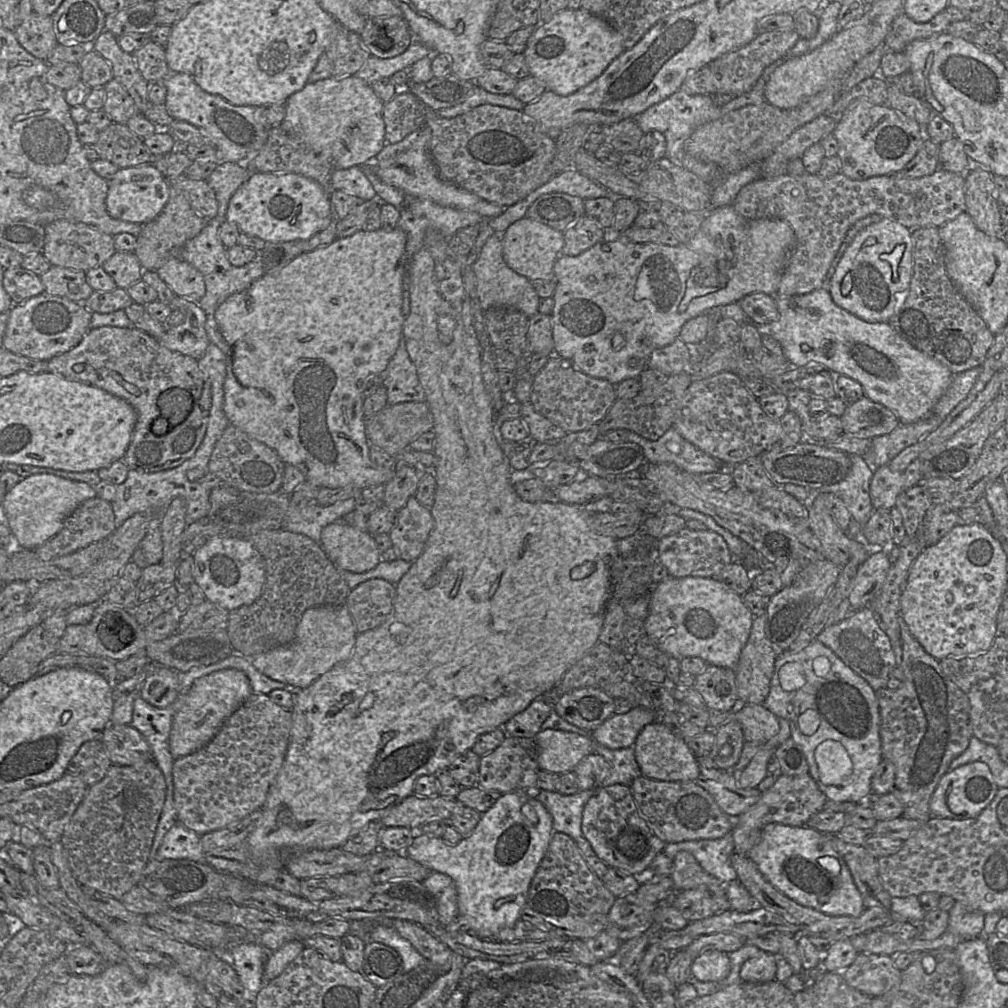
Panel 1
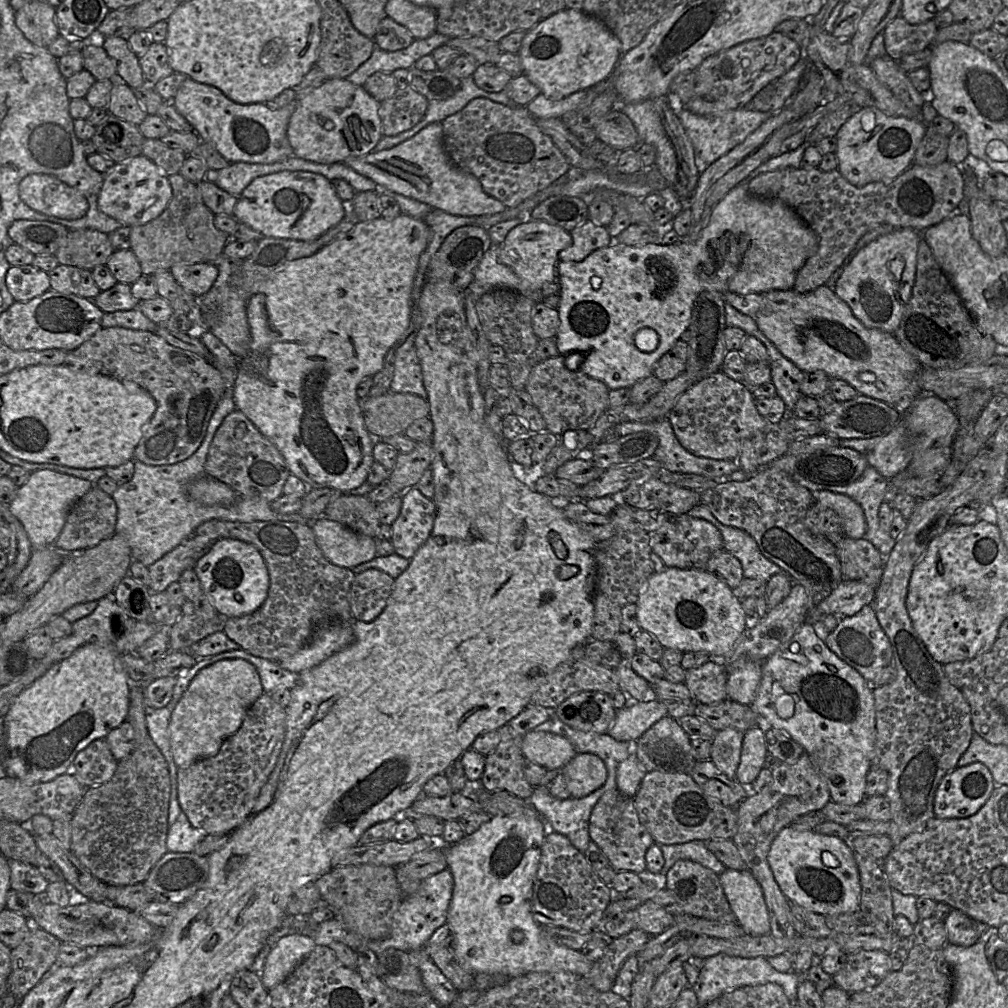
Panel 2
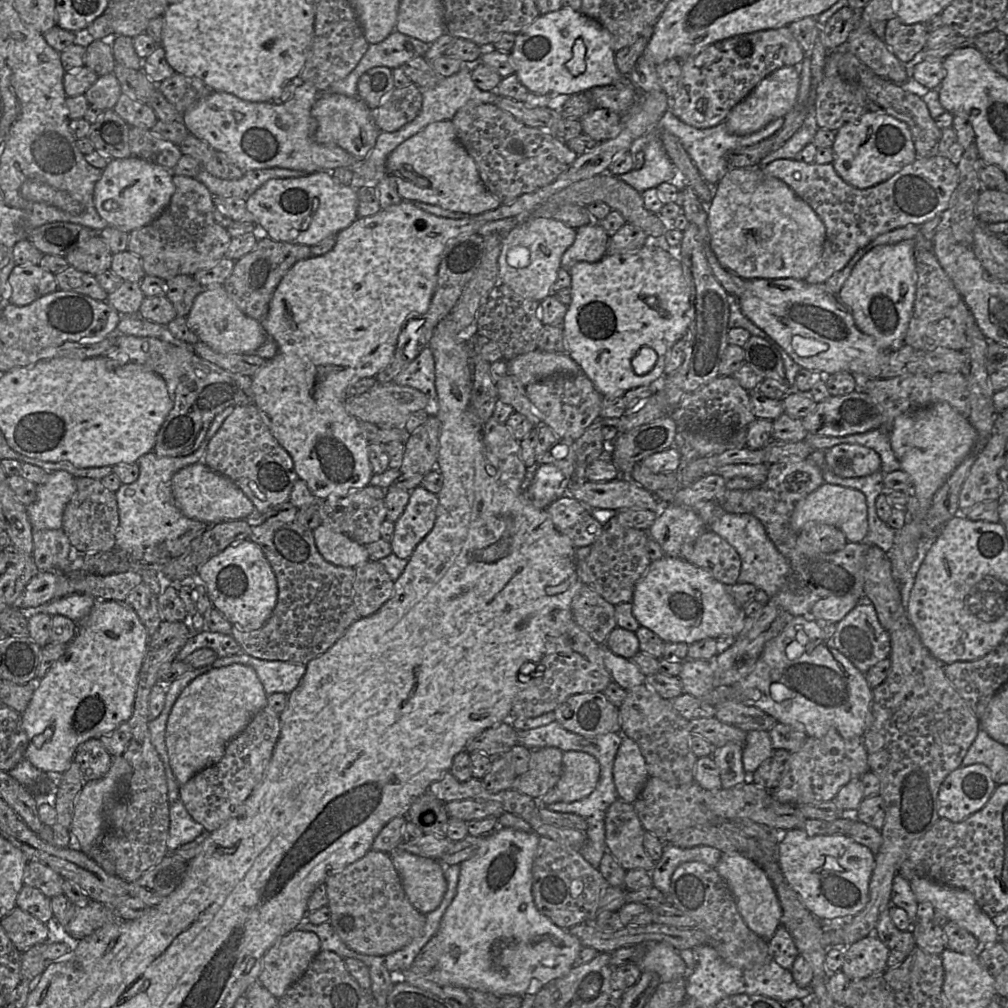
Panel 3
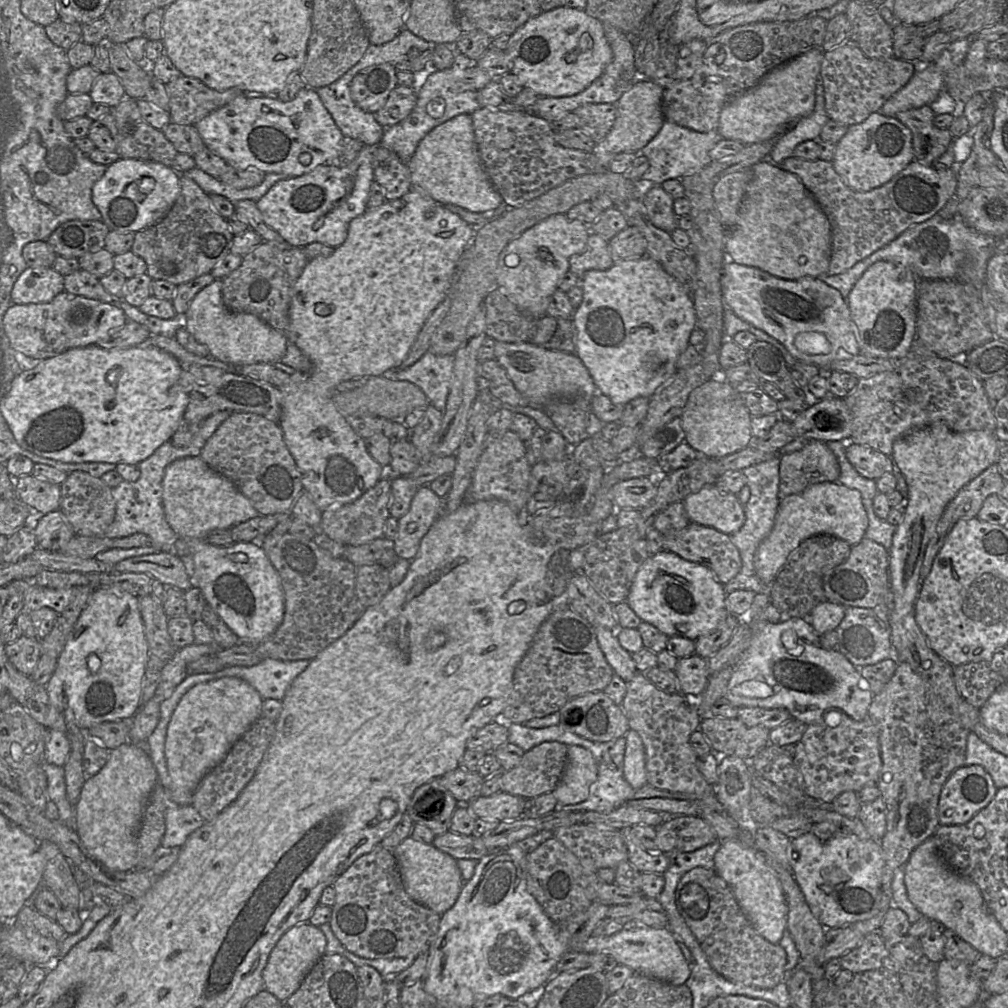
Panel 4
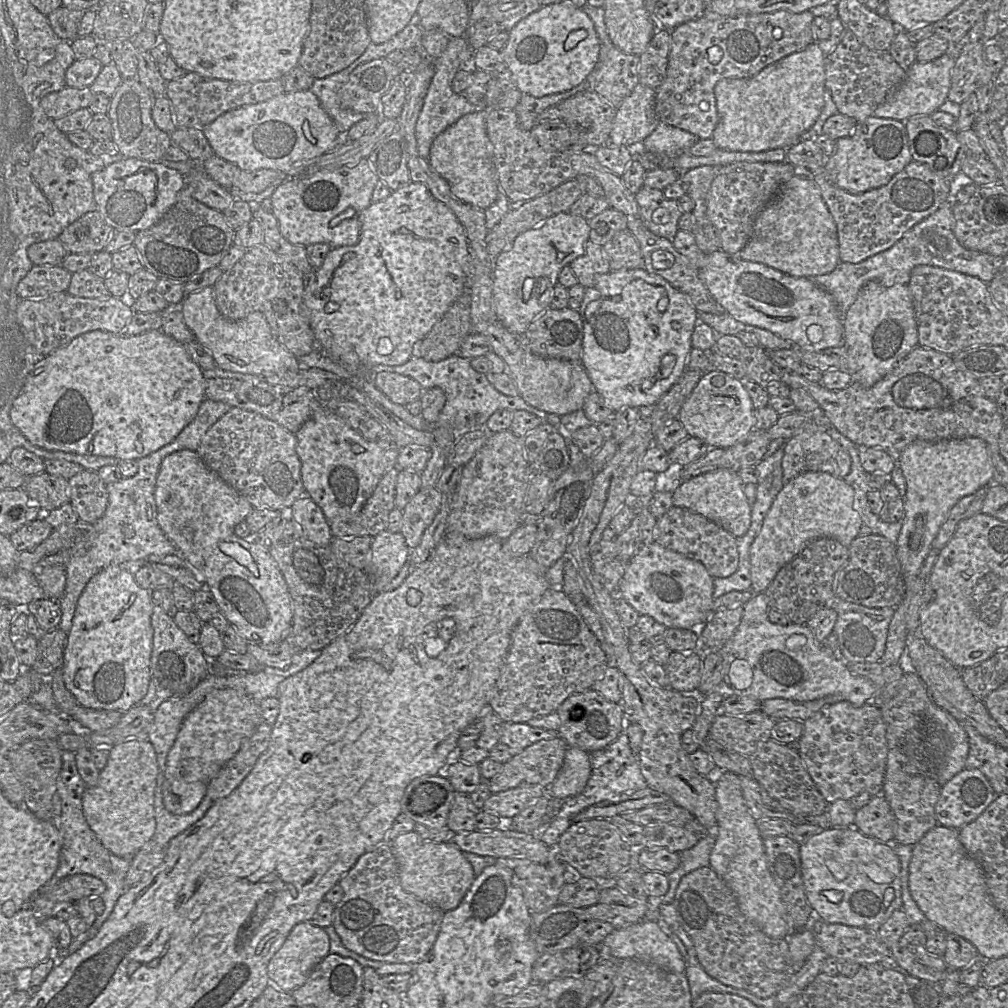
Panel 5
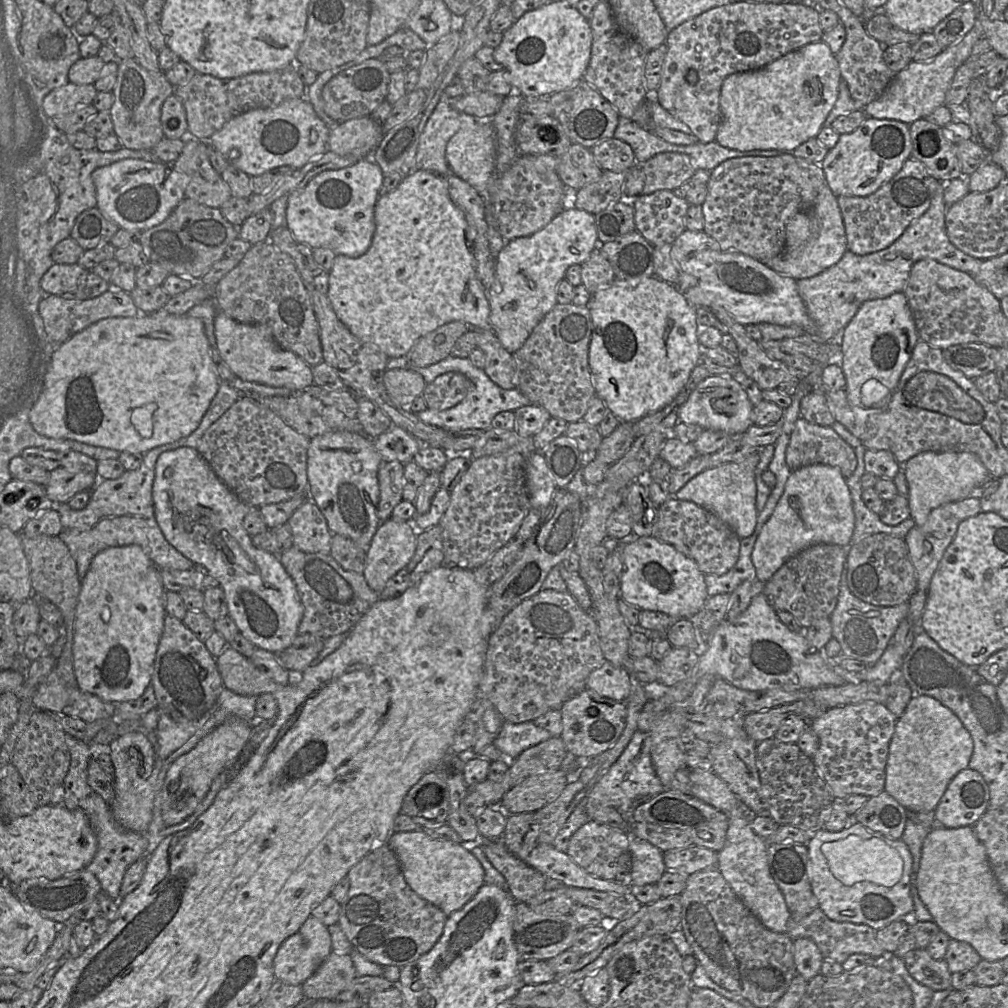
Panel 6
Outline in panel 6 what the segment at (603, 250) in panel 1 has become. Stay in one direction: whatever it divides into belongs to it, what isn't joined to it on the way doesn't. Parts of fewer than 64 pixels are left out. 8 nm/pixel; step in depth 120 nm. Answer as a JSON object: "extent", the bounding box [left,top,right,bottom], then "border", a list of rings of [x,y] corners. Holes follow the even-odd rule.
{"extent":[588,184,847,422],"border":[[[825,184],[809,209],[795,213],[787,221],[784,250],[766,265],[782,275],[800,280],[816,276],[838,263],[847,250],[847,237],[837,197]],[[655,276],[634,280],[615,279],[609,286],[603,287],[592,294],[588,308],[592,321],[588,360],[596,396],[603,400],[606,407],[621,422],[638,421],[671,403],[677,394],[684,388],[692,370],[700,363],[700,357],[703,353],[703,349],[698,341],[701,327],[697,321],[696,309],[688,303],[678,288]]]}

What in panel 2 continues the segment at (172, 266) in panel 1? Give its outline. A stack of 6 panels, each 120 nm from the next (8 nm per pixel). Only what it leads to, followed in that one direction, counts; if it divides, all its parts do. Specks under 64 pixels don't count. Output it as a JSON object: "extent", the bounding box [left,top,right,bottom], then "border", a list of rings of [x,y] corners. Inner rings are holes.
{"extent":[169,263,219,298],"border":[[[213,263],[176,264],[169,272],[185,291],[196,298],[211,289],[219,273]]]}

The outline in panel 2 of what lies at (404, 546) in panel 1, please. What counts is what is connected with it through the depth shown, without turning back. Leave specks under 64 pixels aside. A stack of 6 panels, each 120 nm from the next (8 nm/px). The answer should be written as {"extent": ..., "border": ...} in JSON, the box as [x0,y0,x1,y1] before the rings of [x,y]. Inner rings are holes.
{"extent":[391,487,435,560],"border":[[[418,487],[407,489],[402,496],[400,514],[391,525],[395,553],[411,560],[429,538],[435,518],[434,501],[425,497]]]}

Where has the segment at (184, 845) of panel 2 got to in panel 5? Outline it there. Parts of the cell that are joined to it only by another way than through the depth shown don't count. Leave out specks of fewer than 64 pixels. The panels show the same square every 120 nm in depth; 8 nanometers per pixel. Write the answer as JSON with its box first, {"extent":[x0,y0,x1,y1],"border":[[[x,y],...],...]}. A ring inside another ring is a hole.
{"extent":[152,767,214,844],"border":[[[159,767],[154,790],[156,829],[152,839],[161,844],[167,844],[173,837],[202,818],[214,801],[209,796],[205,795],[198,806],[191,812],[173,814],[165,808],[163,802],[163,782],[164,771]]]}

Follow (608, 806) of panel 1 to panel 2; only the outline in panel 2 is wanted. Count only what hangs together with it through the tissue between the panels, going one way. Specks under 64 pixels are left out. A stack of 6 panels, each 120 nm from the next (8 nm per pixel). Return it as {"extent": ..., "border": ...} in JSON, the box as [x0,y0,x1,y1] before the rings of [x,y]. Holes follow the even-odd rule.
{"extent":[589,789,655,874],"border":[[[618,789],[605,793],[591,812],[589,835],[616,871],[631,871],[639,874],[646,870],[646,852],[655,842],[641,824],[633,798],[623,795]]]}

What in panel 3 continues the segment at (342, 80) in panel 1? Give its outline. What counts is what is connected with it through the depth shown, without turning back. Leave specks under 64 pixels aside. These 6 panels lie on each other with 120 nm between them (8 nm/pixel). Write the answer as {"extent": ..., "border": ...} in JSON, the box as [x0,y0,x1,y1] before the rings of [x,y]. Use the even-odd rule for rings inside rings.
{"extent":[311,93,380,159],"border":[[[319,93],[311,109],[311,115],[317,121],[314,134],[316,142],[337,145],[358,159],[366,158],[374,148],[380,133],[373,111],[358,97]]]}

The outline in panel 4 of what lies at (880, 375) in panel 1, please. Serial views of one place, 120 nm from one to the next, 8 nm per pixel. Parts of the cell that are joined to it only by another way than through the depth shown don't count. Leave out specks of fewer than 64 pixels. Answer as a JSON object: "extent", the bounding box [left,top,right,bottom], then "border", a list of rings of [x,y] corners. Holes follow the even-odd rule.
{"extent":[720,259,860,371],"border":[[[726,259],[720,285],[727,308],[778,340],[796,360],[816,365],[824,371],[835,359],[849,359],[860,354],[846,300],[821,278],[805,276],[788,280]]]}

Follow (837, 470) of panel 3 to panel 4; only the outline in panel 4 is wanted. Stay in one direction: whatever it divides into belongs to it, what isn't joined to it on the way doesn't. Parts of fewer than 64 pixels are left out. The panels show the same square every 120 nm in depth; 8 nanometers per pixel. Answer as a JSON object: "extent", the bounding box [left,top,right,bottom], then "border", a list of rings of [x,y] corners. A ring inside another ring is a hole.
{"extent":[845,443,893,480],"border":[[[851,443],[846,446],[845,455],[855,470],[865,478],[876,480],[885,472],[893,470],[893,461],[868,446]]]}

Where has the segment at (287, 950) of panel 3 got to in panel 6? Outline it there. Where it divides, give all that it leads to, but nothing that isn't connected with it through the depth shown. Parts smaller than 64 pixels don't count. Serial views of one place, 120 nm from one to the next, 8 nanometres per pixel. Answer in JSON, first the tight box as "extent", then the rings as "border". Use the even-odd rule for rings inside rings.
{"extent":[273,915,332,985],"border":[[[310,915],[298,931],[285,939],[279,946],[273,960],[275,980],[290,985],[301,985],[312,976],[331,951],[332,942],[328,927]]]}

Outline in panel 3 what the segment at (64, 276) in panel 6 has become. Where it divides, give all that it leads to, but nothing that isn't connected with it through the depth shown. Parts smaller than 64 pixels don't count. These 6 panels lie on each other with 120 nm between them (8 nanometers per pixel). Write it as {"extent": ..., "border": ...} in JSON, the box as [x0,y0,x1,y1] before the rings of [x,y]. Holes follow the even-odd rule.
{"extent":[9,265,58,306],"border":[[[16,265],[9,276],[11,303],[25,306],[58,290],[55,274],[39,265]]]}

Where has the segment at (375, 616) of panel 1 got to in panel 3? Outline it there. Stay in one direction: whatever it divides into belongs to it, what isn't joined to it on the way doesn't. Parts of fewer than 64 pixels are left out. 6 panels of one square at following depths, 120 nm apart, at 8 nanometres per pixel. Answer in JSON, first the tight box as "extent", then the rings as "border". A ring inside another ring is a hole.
{"extent":[353,559,394,617],"border":[[[369,559],[355,568],[353,601],[360,617],[376,613],[393,595],[394,583],[379,560]]]}

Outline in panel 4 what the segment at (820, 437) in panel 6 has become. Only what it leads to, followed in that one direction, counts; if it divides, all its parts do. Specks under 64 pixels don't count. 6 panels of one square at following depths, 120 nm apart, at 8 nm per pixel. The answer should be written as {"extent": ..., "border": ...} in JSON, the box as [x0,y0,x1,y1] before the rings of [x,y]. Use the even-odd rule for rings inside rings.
{"extent":[779,440,839,500],"border":[[[809,440],[802,449],[781,455],[779,500],[816,483],[837,481],[839,474],[839,463],[827,444]]]}

